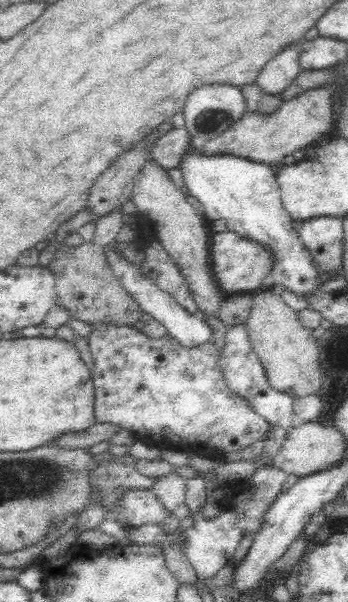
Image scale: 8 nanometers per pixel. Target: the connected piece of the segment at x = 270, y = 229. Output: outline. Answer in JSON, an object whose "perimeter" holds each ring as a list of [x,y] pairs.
{"perimeter":[[[199,144],[194,145],[191,155],[183,156],[179,165],[184,184],[190,195],[198,199],[205,218],[227,219],[227,230],[263,245],[272,254],[273,267],[269,274],[273,285],[278,290],[286,289],[309,299],[321,292],[317,289],[321,285],[319,274],[323,271],[305,248],[298,231],[293,229],[293,219],[283,207],[277,184],[277,167],[279,165],[233,155],[202,155]]]}

